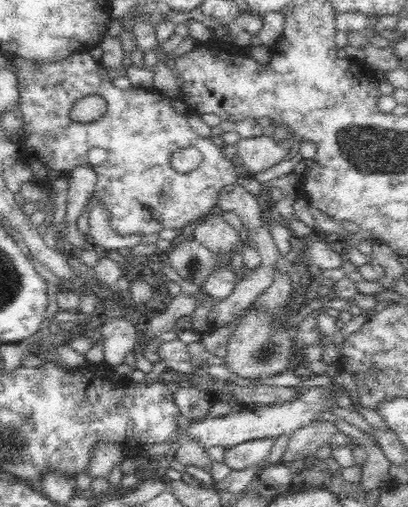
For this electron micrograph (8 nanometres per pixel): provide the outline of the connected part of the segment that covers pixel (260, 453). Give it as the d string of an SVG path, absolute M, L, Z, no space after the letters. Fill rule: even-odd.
M265 437L264 439L250 440L236 444L226 449L223 463L231 471L245 470L245 468L250 468L263 462L268 457L272 447L277 444L273 437Z

